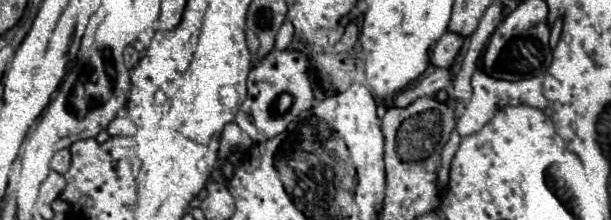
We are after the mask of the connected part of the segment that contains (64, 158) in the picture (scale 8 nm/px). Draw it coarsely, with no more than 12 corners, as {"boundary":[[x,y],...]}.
{"boundary":[[70,149],[58,151],[52,159],[56,173],[66,173],[70,167]]}

